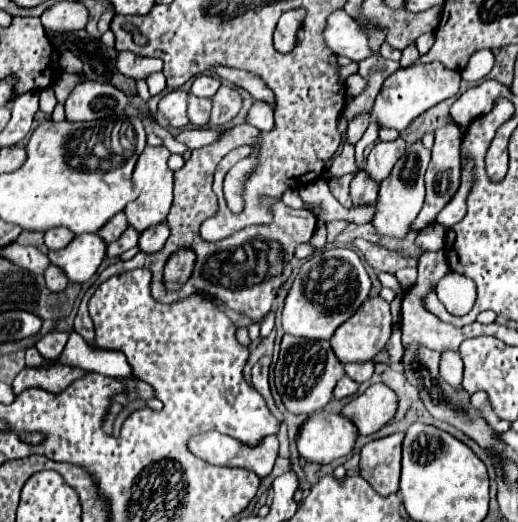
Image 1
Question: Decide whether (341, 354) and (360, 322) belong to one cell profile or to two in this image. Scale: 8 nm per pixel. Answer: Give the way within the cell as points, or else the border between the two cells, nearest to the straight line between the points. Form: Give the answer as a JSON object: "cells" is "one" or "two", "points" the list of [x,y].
{"cells":"one","points":[[353,340]]}

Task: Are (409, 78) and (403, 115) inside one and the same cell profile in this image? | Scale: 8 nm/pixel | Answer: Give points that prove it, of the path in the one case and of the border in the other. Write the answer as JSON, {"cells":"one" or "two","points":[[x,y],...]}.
{"cells":"one","points":[[410,96]]}

